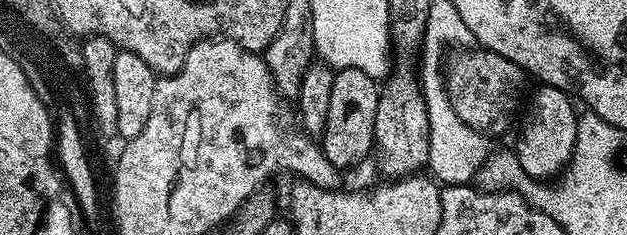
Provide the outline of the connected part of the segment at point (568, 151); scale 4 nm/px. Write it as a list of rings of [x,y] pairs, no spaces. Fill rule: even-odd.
[[[545,84],[537,88],[539,90],[535,92],[526,115],[525,110],[521,115],[520,125],[517,127],[518,143],[513,143],[512,149],[518,155],[520,166],[528,176],[535,180],[550,180],[561,174],[570,162],[576,144],[576,128],[580,114],[579,111],[574,111],[575,99],[565,90]]]

